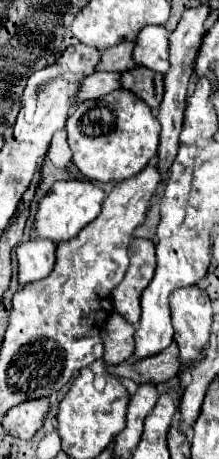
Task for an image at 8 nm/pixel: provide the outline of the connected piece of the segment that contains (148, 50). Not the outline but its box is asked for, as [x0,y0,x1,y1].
[135,26,169,72]

